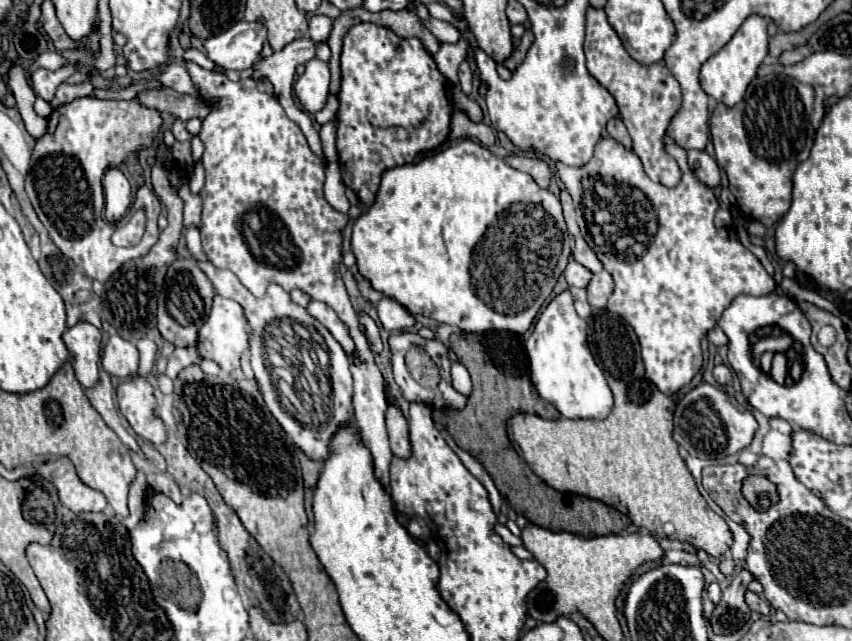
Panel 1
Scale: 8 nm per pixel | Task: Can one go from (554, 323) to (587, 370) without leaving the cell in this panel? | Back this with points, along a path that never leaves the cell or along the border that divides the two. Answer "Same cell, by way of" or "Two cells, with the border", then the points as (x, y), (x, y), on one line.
Same cell, by way of (575, 353)

